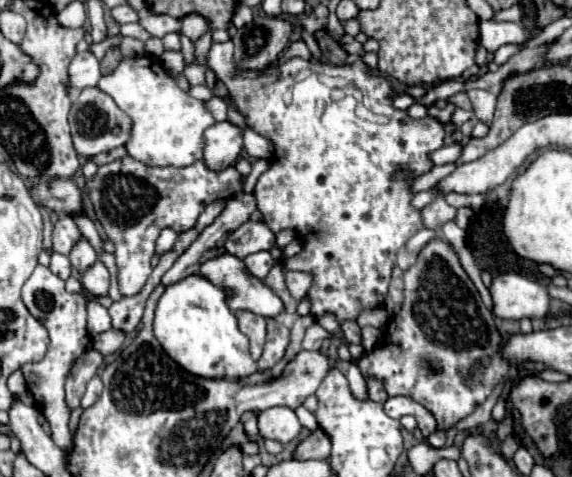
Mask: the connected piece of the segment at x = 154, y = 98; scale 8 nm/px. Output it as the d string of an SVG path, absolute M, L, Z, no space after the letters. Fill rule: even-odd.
M151 55L123 57L111 73L101 77L97 87L111 95L119 109L123 109L133 119L131 139L125 145L133 159L157 167L187 167L189 163L203 159L203 131L211 127L215 119L201 101L179 89L175 77L161 67L159 59ZM153 67L157 67L157 71Z

